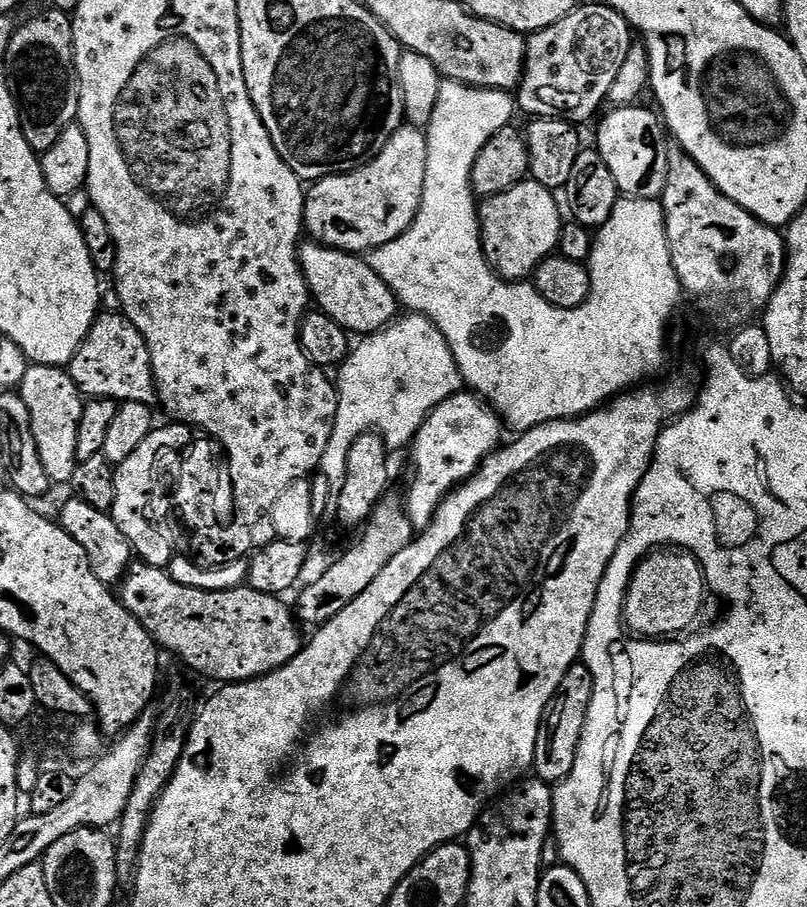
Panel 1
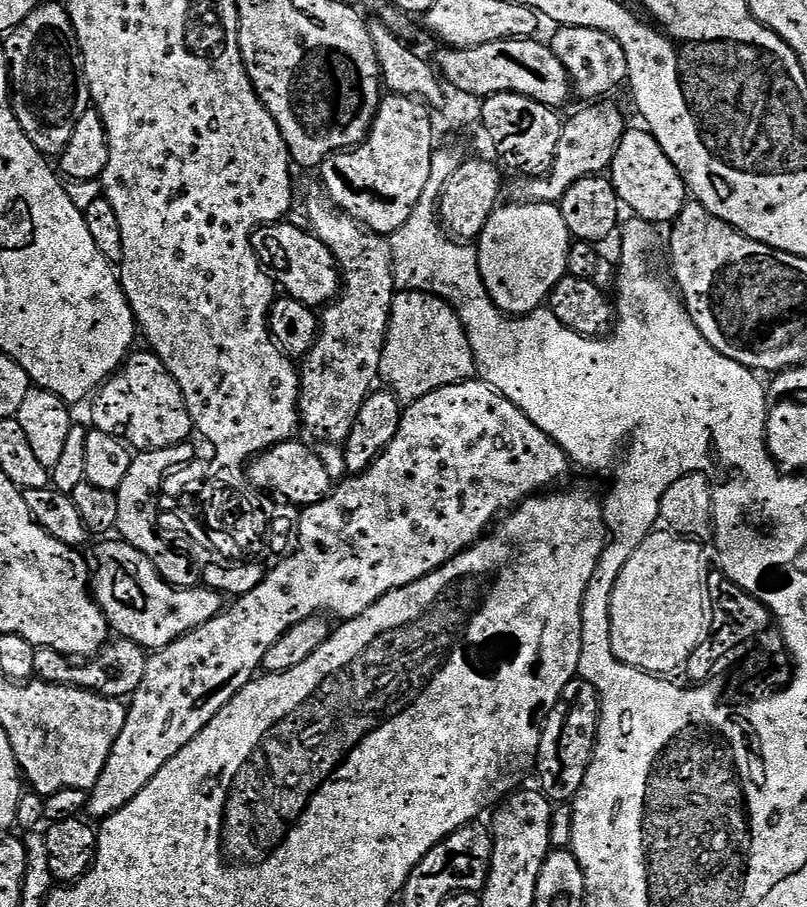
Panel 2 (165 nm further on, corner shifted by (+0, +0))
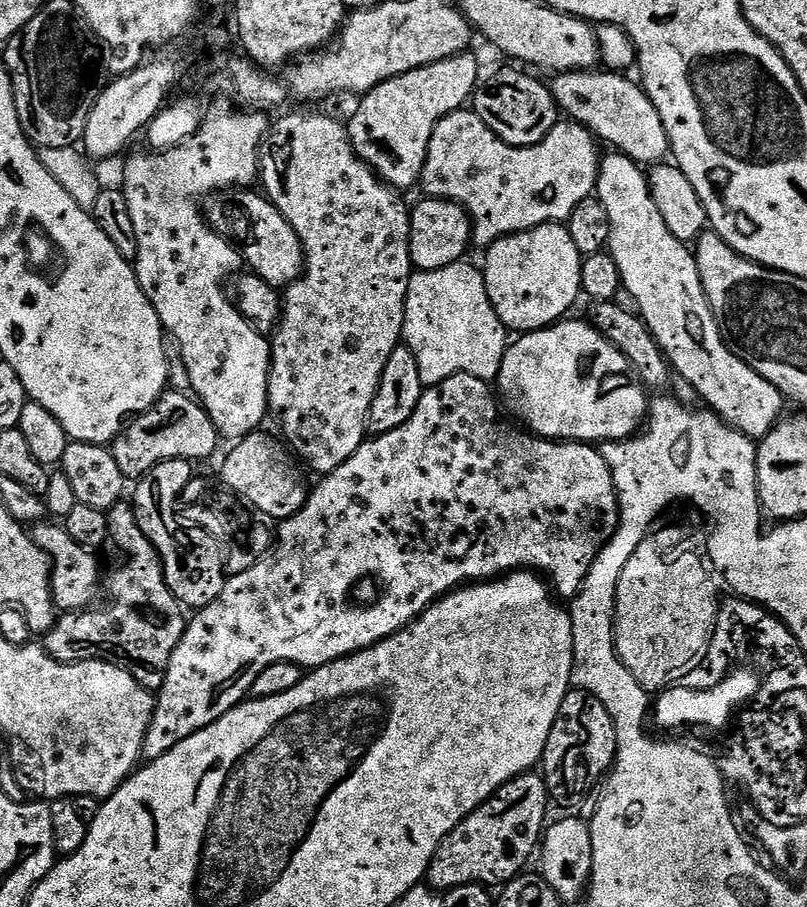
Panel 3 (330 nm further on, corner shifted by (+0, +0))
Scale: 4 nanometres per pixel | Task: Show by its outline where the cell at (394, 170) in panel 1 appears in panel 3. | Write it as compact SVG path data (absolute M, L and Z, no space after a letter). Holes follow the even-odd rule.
M461 54L446 58L442 62L415 68L406 74L382 82L377 88L371 88L368 92L363 93L361 100L364 101L357 106L352 121L347 121L346 127L348 136L352 139L352 149L390 187L397 190L412 187L415 189L420 183L430 138L434 134L438 122L443 116L461 111L467 105L464 103L467 100L469 103L473 99L481 80L479 62L472 57L472 54Z

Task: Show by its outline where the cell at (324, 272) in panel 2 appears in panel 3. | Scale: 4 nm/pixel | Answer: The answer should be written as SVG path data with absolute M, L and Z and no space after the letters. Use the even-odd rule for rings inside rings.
M232 190L213 199L212 213L209 211L206 219L217 232L221 234L232 232L233 241L244 240L242 260L247 267L248 264L252 267L249 269L255 275L270 282L270 286L274 286L277 290L287 289L289 284L299 280L304 274L306 263L304 248L290 222L286 222L284 215L272 205L267 195L252 191L256 190Z

